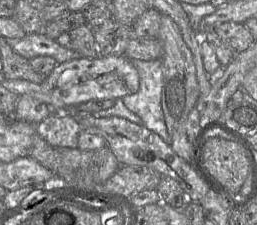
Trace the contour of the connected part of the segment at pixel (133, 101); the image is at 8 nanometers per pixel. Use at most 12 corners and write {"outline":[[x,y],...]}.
{"outline":[[161,59],[131,60],[139,90],[122,98],[171,145],[162,111]]}

